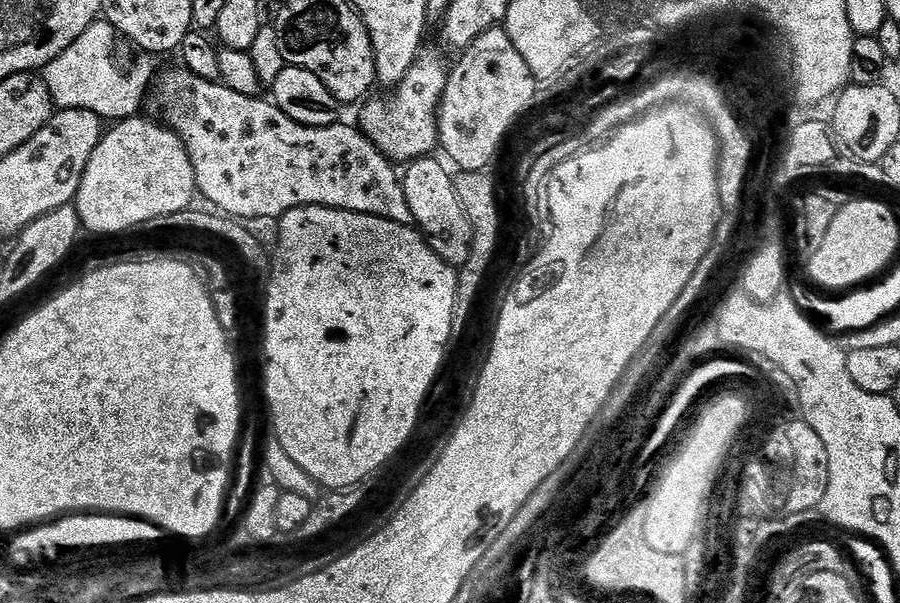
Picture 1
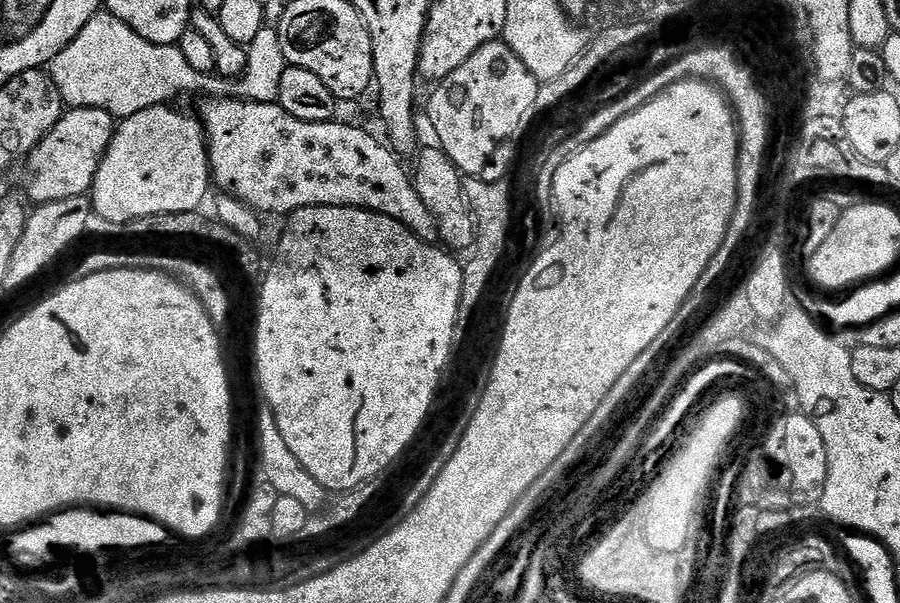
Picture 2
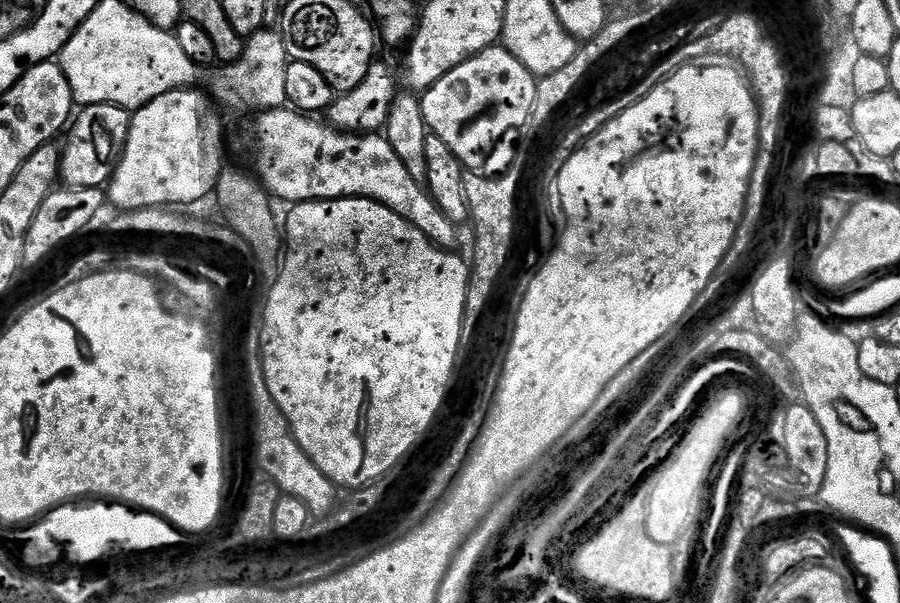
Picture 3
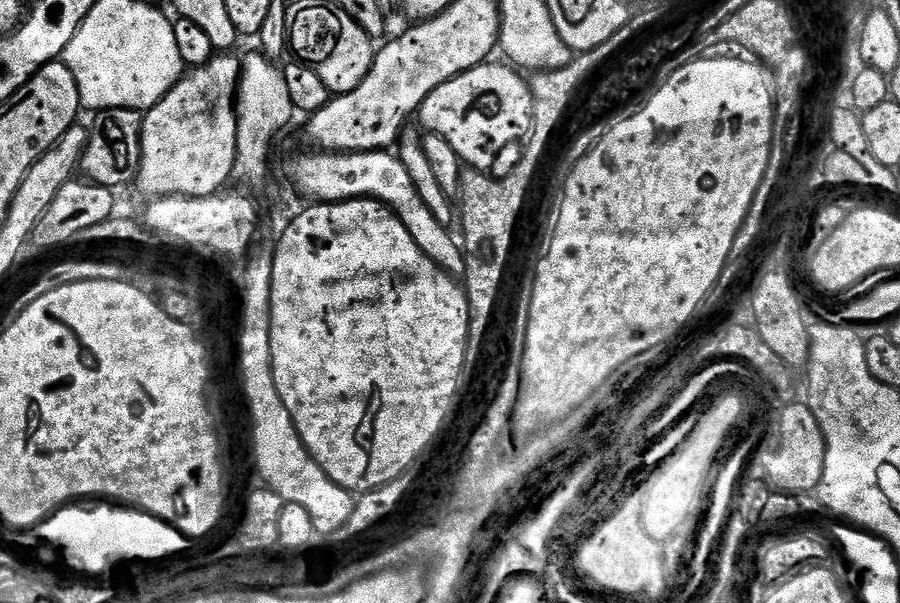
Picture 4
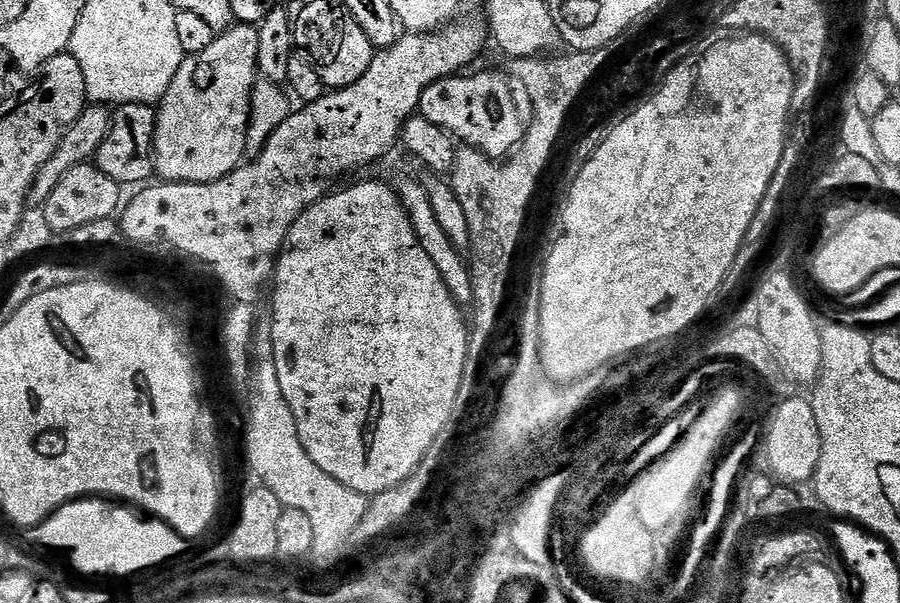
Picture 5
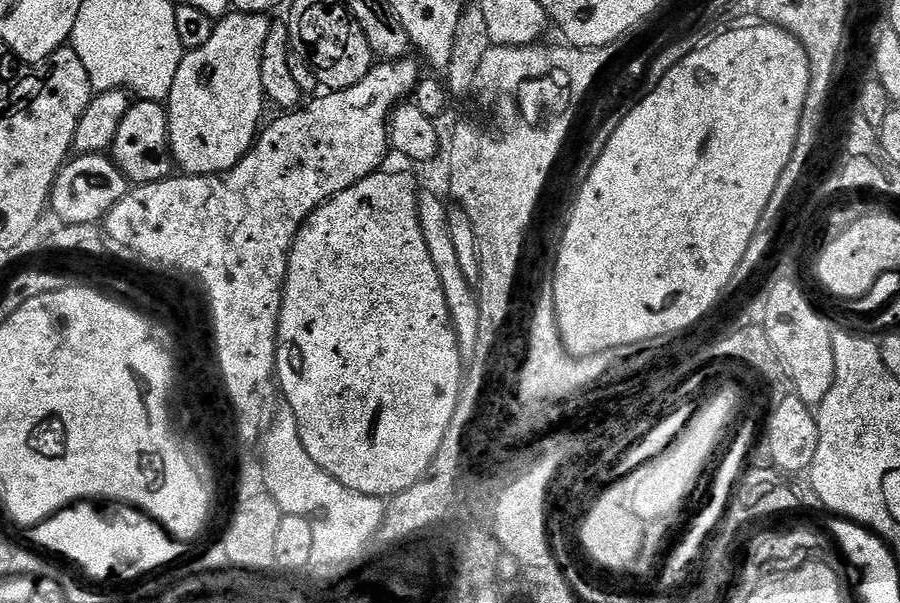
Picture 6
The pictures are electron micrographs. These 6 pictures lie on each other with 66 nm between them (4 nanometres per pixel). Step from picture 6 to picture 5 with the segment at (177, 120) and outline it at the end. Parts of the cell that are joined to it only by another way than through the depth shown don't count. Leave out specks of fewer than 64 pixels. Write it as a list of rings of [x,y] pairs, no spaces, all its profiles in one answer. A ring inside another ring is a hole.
[[[236,22],[219,33],[202,54],[185,56],[178,74],[174,74],[174,82],[170,82],[170,90],[166,90],[156,108],[154,172],[161,181],[209,184],[240,167],[248,152],[248,118],[252,115],[252,91],[258,83],[259,33],[259,27]]]

